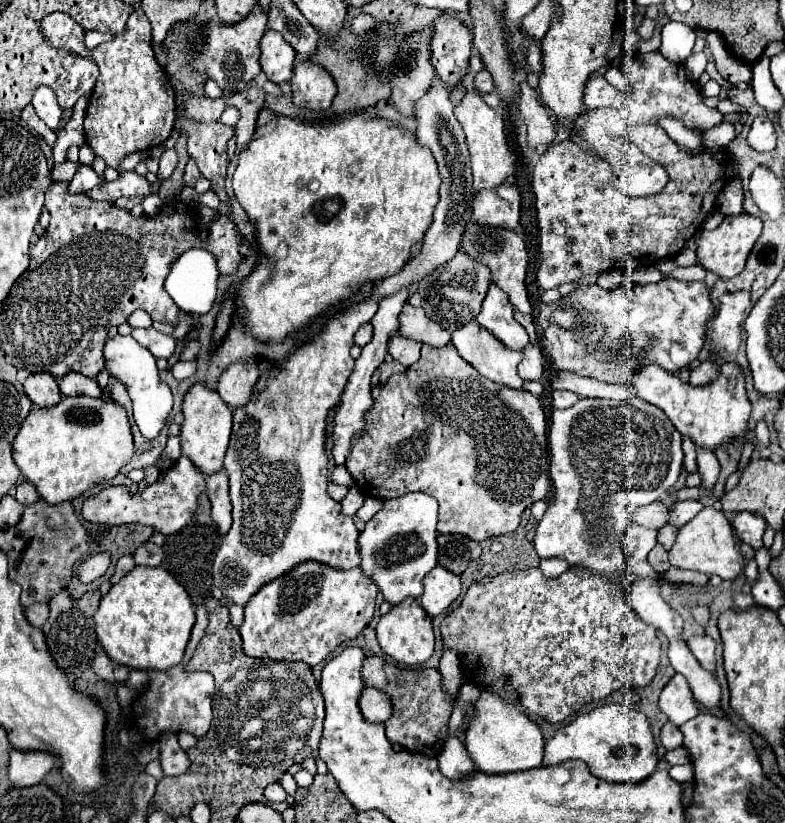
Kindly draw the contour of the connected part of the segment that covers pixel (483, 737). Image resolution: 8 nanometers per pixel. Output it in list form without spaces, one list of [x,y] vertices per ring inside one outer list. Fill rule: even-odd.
[[[479,686],[479,698],[465,732],[465,748],[481,772],[507,774],[539,768],[543,760],[543,744],[541,728],[533,720],[529,720],[513,704],[505,702],[491,688]]]

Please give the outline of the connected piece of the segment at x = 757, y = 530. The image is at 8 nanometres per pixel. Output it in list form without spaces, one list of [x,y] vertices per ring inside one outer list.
[[[739,512],[735,514],[735,518],[731,520],[731,526],[733,526],[733,534],[749,544],[751,548],[761,548],[763,546],[763,532],[765,532],[765,520],[761,520],[759,516],[753,516],[751,512]]]

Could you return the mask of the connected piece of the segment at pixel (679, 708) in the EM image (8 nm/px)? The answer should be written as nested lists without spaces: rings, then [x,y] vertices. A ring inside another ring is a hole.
[[[683,676],[671,678],[671,682],[663,688],[659,696],[659,710],[675,724],[685,724],[687,720],[695,718],[701,710],[697,708],[697,702],[693,700],[693,694],[689,690],[689,684]]]

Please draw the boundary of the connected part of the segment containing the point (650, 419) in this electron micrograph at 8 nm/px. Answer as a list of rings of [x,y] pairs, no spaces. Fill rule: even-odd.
[[[581,398],[571,408],[555,410],[549,426],[549,476],[555,488],[555,498],[535,530],[533,542],[539,558],[565,558],[571,566],[591,568],[613,582],[617,582],[623,574],[629,574],[619,542],[621,532],[633,520],[633,512],[639,506],[659,500],[677,482],[683,466],[681,440],[683,436],[677,432],[677,428],[673,428],[671,420],[661,412],[661,408],[641,398],[625,402]]]

